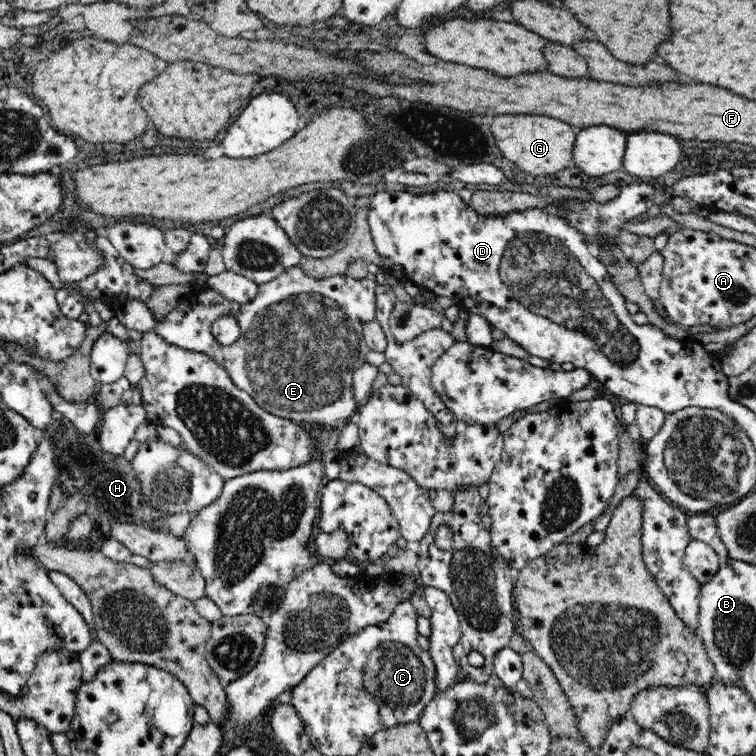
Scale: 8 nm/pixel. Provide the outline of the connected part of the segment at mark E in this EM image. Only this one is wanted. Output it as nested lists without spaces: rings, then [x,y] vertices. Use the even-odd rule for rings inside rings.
[[[298,263],[288,267],[278,278],[259,285],[258,294],[246,304],[226,300],[210,289],[192,287],[180,296],[176,308],[164,320],[154,320],[147,305],[137,300],[126,302],[115,315],[128,330],[141,333],[156,330],[166,342],[214,357],[230,373],[236,386],[254,396],[258,406],[266,412],[297,425],[316,426],[328,437],[335,438],[346,424],[354,421],[362,403],[354,397],[353,372],[367,362],[367,354],[372,349],[363,336],[363,326],[366,322],[376,321],[377,286],[372,277],[362,280],[354,280],[346,274],[321,279],[310,277]],[[224,316],[233,316],[241,331],[240,339],[230,346],[218,344],[211,334],[213,322]]]

